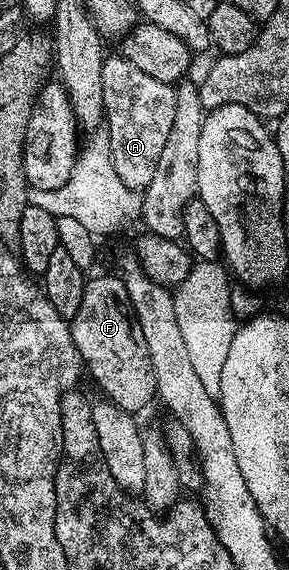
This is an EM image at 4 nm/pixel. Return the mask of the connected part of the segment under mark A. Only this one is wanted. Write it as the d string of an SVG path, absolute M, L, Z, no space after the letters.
M107 56L101 68L101 92L113 168L117 168L117 176L130 190L142 191L149 184L157 159L165 149L165 140L173 129L173 112L177 112L175 86L153 80L153 76L141 72L128 58Z

